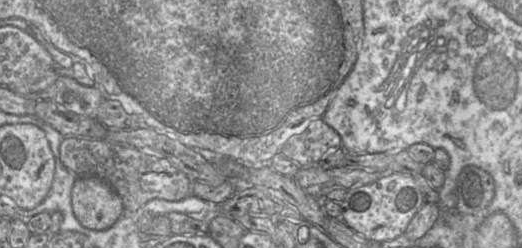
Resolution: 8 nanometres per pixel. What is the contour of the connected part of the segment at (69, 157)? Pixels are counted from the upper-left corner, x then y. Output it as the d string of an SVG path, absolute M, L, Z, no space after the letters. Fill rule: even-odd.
M64 137L60 145L60 161L77 178L95 177L111 186L122 199L123 214L140 211L153 199L180 201L193 196L193 180L167 159L107 140Z

